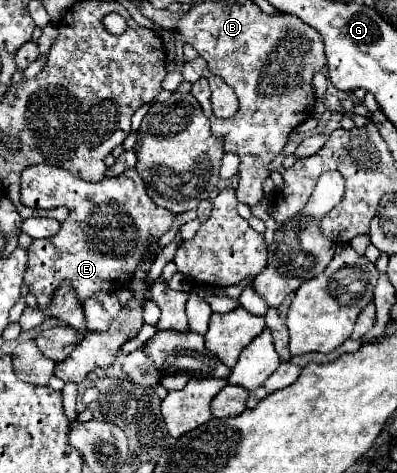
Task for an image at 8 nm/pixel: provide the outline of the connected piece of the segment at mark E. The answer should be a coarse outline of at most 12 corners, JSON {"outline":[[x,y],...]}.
{"outline":[[45,166],[67,220],[27,248],[25,284],[41,310],[61,284],[81,306],[131,282],[151,238],[177,214],[137,170],[85,182]]}

